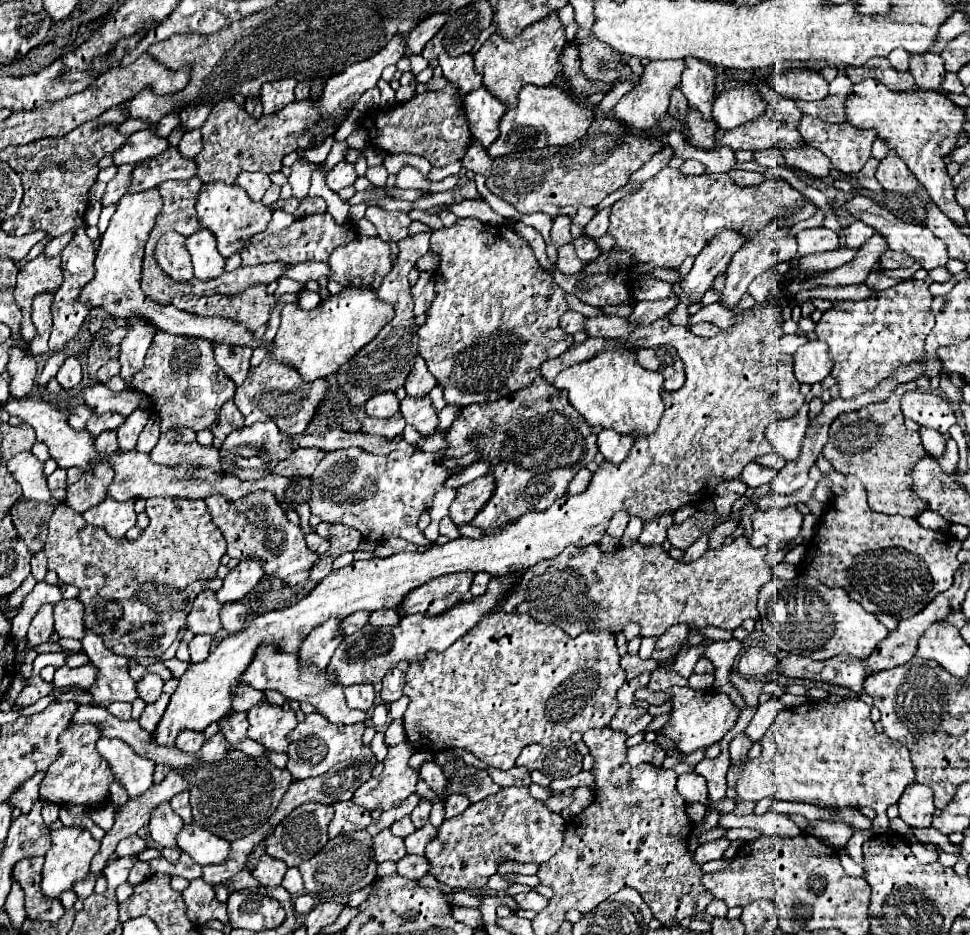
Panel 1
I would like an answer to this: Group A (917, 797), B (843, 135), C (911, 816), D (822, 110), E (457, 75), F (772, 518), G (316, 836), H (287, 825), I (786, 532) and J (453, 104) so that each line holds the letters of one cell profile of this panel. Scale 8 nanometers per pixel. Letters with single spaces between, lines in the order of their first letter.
A C
B
D
E
F I
G H
J

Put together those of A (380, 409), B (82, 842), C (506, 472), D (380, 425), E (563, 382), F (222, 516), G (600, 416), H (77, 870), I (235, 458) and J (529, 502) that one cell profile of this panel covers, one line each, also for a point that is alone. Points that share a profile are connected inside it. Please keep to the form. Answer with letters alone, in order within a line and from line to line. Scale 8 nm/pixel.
A
B H
C J
D
E G
F
I

